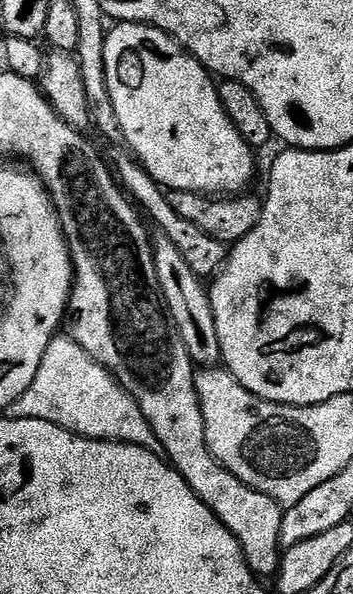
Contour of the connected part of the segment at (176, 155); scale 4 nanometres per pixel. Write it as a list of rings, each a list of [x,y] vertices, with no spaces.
[[[118,22],[117,25],[107,33],[104,66],[106,66],[106,86],[110,89],[109,101],[115,108],[115,114],[119,120],[119,131],[121,136],[126,137],[126,142],[135,150],[137,161],[146,167],[148,173],[155,178],[167,191],[171,190],[193,190],[195,194],[208,194],[211,196],[238,196],[242,190],[254,178],[254,154],[249,142],[242,137],[241,131],[234,125],[233,119],[226,113],[222,105],[222,96],[215,79],[209,70],[182,45],[173,34],[167,34],[159,26],[152,26],[145,22]]]

